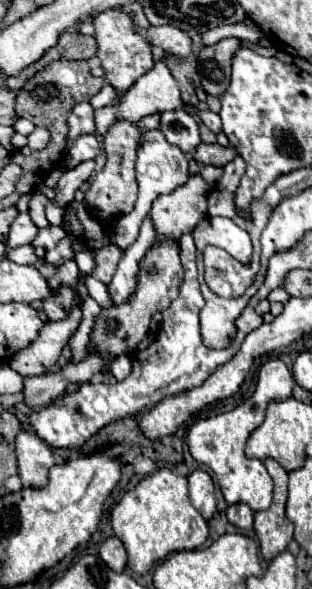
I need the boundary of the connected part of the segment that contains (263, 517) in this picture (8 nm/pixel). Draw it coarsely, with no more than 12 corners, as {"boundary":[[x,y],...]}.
{"boundary":[[263,462],[273,478],[273,504],[255,512],[261,554],[271,562],[293,540],[285,518],[289,474]]}

